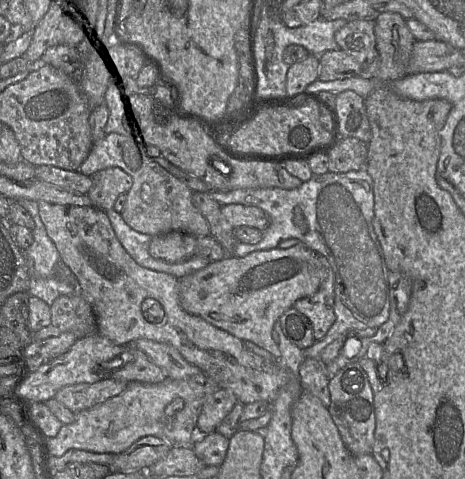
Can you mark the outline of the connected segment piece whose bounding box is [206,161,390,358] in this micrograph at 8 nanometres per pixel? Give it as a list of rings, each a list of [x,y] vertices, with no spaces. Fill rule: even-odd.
[[[366,161],[358,170],[312,177],[292,190],[281,188],[234,189],[210,191],[209,196],[221,205],[242,204],[262,209],[270,219],[262,239],[257,244],[238,242],[233,256],[246,255],[278,247],[280,241],[298,239],[314,252],[323,255],[334,273],[336,320],[321,340],[304,349],[305,357],[319,358],[321,351],[347,331],[369,327],[379,328],[390,315],[390,284],[386,264],[382,262],[382,248],[374,232],[373,181],[367,172]]]

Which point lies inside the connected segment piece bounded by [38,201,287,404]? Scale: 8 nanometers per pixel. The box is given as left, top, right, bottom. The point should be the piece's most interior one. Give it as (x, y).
(116, 287)

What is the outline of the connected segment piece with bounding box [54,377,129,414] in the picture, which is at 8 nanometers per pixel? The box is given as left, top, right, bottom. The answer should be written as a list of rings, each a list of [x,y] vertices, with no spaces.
[[[105,377],[95,383],[81,383],[61,388],[54,398],[75,414],[121,394],[129,383]]]

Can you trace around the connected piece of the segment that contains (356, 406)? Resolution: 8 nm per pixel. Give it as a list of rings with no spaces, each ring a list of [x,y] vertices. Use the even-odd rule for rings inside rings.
[[[359,362],[350,363],[330,376],[328,384],[330,405],[328,411],[340,433],[342,441],[353,456],[371,454],[374,443],[376,418],[373,391]]]

